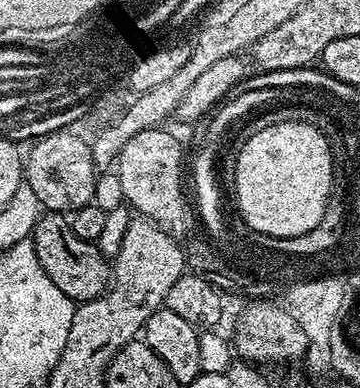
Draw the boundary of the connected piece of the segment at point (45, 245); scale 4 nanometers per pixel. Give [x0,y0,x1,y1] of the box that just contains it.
[31,211,111,303]

